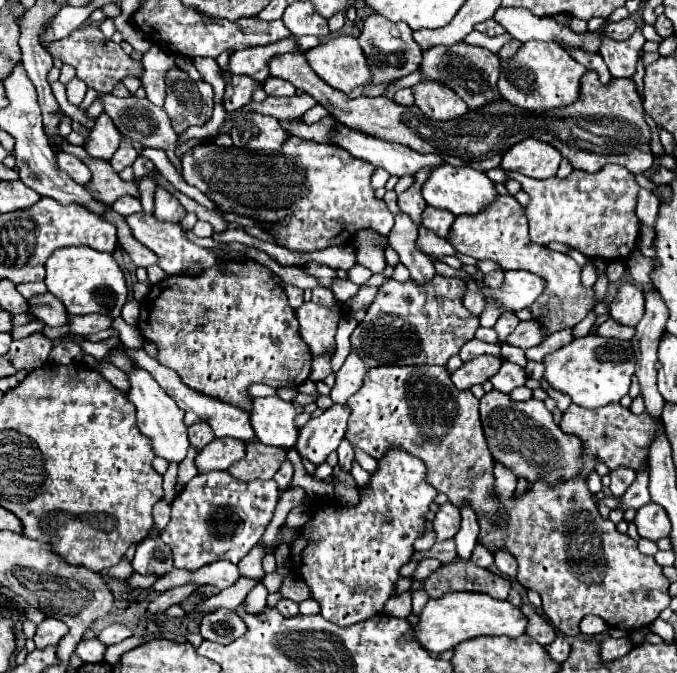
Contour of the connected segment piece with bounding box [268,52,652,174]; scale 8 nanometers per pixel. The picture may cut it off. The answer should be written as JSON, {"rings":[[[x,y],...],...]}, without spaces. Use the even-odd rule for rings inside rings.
{"rings":[[[286,52],[274,56],[270,58],[268,68],[270,76],[288,80],[298,90],[314,96],[318,104],[328,108],[330,114],[336,120],[342,120],[342,124],[346,124],[348,128],[362,128],[362,132],[370,132],[370,136],[406,144],[416,152],[434,152],[442,158],[444,164],[450,166],[470,166],[478,172],[488,172],[492,168],[498,168],[500,158],[514,144],[526,138],[536,138],[554,146],[562,154],[562,158],[566,158],[576,170],[598,172],[610,162],[626,166],[632,174],[640,174],[652,168],[652,130],[644,120],[642,98],[630,78],[612,80],[612,86],[606,88],[604,84],[598,84],[596,72],[586,72],[580,80],[580,98],[570,106],[530,112],[506,100],[500,100],[484,104],[478,110],[468,110],[460,118],[442,122],[424,116],[414,106],[398,106],[386,96],[350,100],[348,96],[342,96],[342,92],[326,88],[326,84],[322,84],[302,52]]]}

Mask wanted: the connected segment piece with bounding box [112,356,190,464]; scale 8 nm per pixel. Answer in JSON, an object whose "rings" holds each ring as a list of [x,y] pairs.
{"rings":[[[120,356],[118,360],[112,360],[112,364],[116,364],[120,370],[124,370],[128,374],[128,378],[130,378],[128,400],[136,406],[138,430],[152,440],[154,454],[158,458],[164,458],[170,464],[172,462],[180,464],[186,458],[186,452],[190,448],[188,426],[184,424],[182,410],[178,406],[174,406],[174,402],[170,402],[170,398],[162,392],[162,388],[158,388],[158,384],[154,384],[154,380],[150,380],[150,376],[146,376],[146,372],[142,372],[140,368],[130,368],[130,364],[126,364],[124,356]]]}

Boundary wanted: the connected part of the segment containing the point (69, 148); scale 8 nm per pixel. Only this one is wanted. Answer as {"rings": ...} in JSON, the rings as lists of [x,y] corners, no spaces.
{"rings":[[[64,144],[62,146],[64,152],[70,152],[74,156],[78,156],[80,160],[84,160],[84,164],[90,168],[92,172],[92,182],[86,186],[86,190],[100,200],[102,204],[110,206],[114,204],[120,196],[134,196],[138,198],[138,184],[136,182],[124,182],[120,180],[120,176],[112,170],[112,166],[106,160],[94,160],[86,154],[84,148],[80,146],[72,146],[72,144]]]}

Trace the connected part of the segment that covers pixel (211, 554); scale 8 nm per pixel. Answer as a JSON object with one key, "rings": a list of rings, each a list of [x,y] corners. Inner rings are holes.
{"rings":[[[204,472],[196,474],[184,490],[172,502],[172,520],[160,534],[160,538],[170,546],[174,556],[174,566],[194,572],[206,564],[228,560],[238,564],[262,538],[268,522],[272,520],[276,502],[280,498],[274,480],[254,480],[240,486],[228,472]],[[226,508],[226,534],[212,532],[216,524],[216,514]]]}

